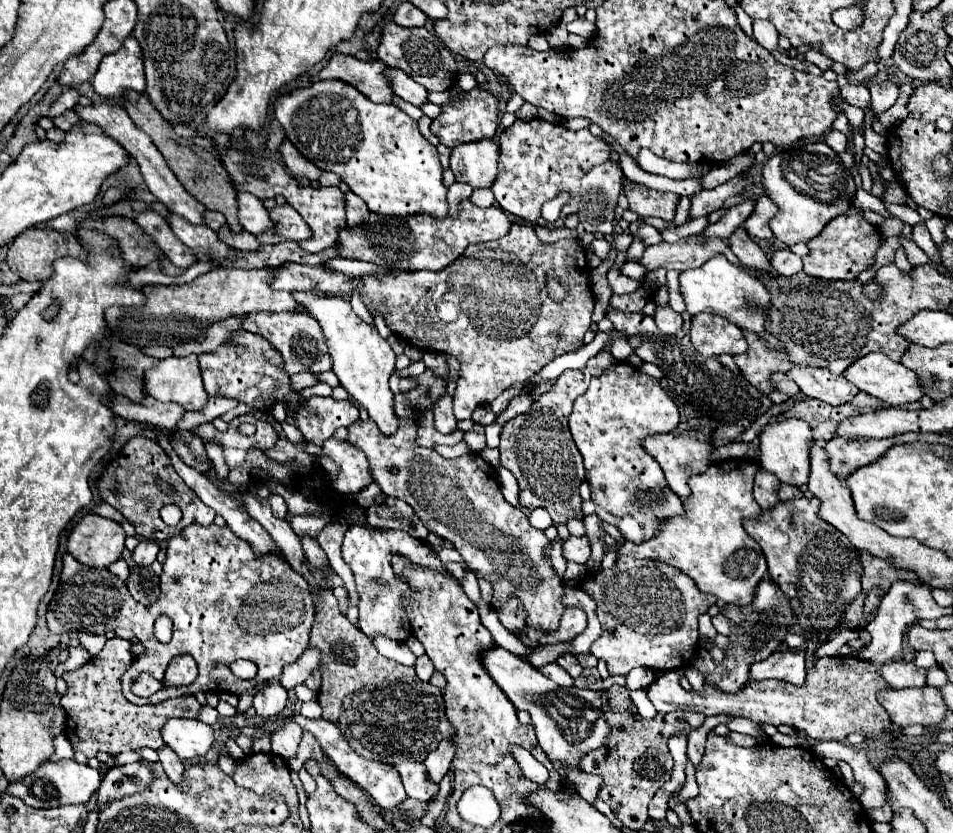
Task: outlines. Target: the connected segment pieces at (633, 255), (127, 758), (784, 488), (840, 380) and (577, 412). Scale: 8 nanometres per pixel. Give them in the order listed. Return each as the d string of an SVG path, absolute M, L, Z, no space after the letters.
M646 223L640 225L640 229L636 231L634 241L632 241L632 245L630 245L628 253L626 253L626 261L638 261L638 259L642 257L642 253L644 253L646 247L656 245L656 243L660 243L660 241L662 241L662 237L660 237L658 229L650 227L650 225L646 225Z
M127 751L120 753L115 757L114 761L110 763L101 763L102 767L101 776L103 777L108 770L112 769L115 766L121 766L125 764L138 762L140 758L141 758L140 755L138 755L138 753L135 751Z
M782 483L780 489L778 489L778 497L780 497L780 501L788 501L788 499L802 497L802 491L798 491L798 487L792 487L792 485Z
M792 367L788 377L796 381L806 397L820 399L828 405L844 405L858 395L858 389L850 385L850 381L846 381L842 375L832 375L826 369Z
M612 363L600 377L592 377L588 391L574 401L568 425L584 459L596 515L618 527L626 541L644 543L654 537L660 519L684 515L682 501L666 485L660 465L640 445L648 435L672 431L678 421L678 407L658 381L626 363Z

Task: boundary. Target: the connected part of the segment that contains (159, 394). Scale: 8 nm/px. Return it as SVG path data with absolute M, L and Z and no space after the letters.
M196 355L182 359L168 357L158 361L156 367L146 369L144 389L146 395L164 403L178 403L186 411L200 411L208 401Z

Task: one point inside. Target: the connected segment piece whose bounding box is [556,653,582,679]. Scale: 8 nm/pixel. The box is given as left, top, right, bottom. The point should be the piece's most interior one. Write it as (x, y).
(569, 663)

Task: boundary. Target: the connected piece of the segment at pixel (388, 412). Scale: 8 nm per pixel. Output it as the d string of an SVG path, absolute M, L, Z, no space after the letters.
M294 291L292 293L298 305L302 305L308 315L312 315L324 333L328 353L332 359L332 371L340 379L340 385L354 397L362 407L366 407L370 419L378 425L384 435L392 435L398 429L398 417L394 413L394 395L388 387L388 379L394 371L394 351L390 349L388 341L380 337L374 325L364 323L350 307L350 301L342 297L318 297L308 291Z

